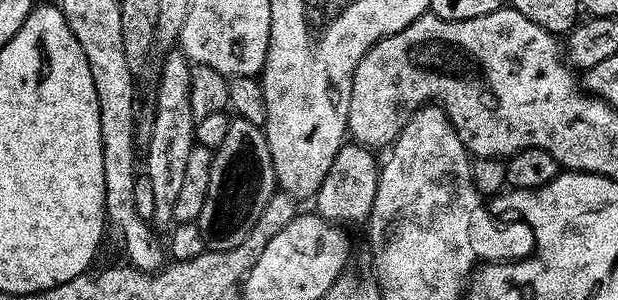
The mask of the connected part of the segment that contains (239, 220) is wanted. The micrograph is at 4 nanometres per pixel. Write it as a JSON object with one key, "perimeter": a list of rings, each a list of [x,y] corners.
{"perimeter":[[[236,116],[229,125],[221,147],[214,150],[212,157],[215,158],[212,161],[210,159],[205,173],[207,182],[203,195],[204,206],[197,222],[208,250],[237,247],[277,192],[267,136],[260,126]]]}

